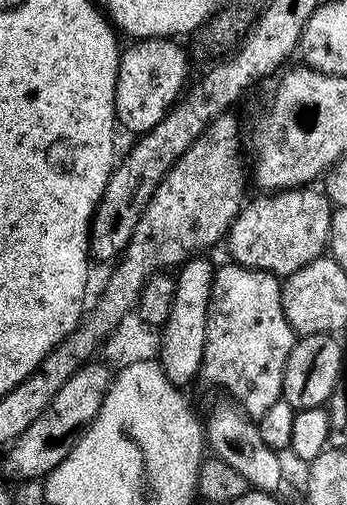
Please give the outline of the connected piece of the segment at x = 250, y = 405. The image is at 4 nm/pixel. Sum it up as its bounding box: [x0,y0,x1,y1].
[201,264,296,418]

